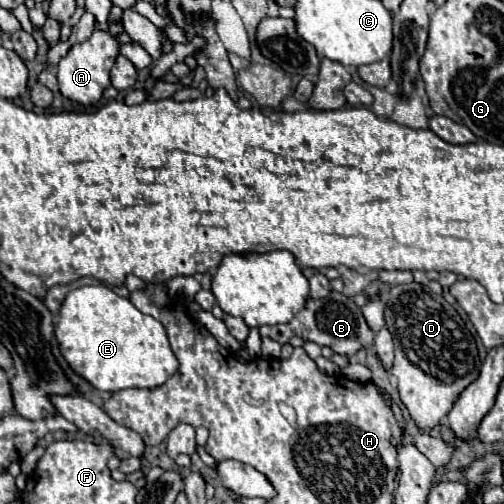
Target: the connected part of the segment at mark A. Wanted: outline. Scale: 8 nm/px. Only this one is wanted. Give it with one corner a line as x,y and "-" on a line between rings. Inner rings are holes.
108,21
108,29
100,31
94,29
94,33
82,41
70,47
68,55
60,59
58,63
58,83
60,83
60,93
72,101
78,101
82,105
96,103
102,97
102,91
110,85
110,69
120,55
120,43
118,35
122,33
122,21
112,23

